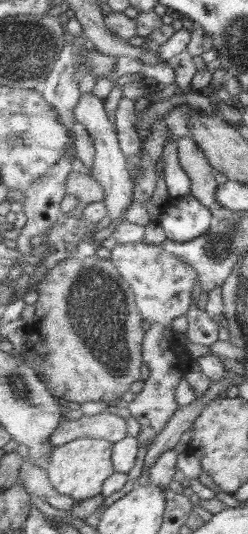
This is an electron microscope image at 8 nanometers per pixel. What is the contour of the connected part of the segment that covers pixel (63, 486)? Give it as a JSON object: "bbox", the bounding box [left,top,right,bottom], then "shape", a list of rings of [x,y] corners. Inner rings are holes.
{"bbox":[47,437,115,502],"shape":[[[82,437],[57,446],[52,452],[50,465],[47,467],[50,481],[60,494],[70,496],[76,502],[98,496],[103,491],[104,484],[115,473],[113,452],[114,443],[104,438]]]}

